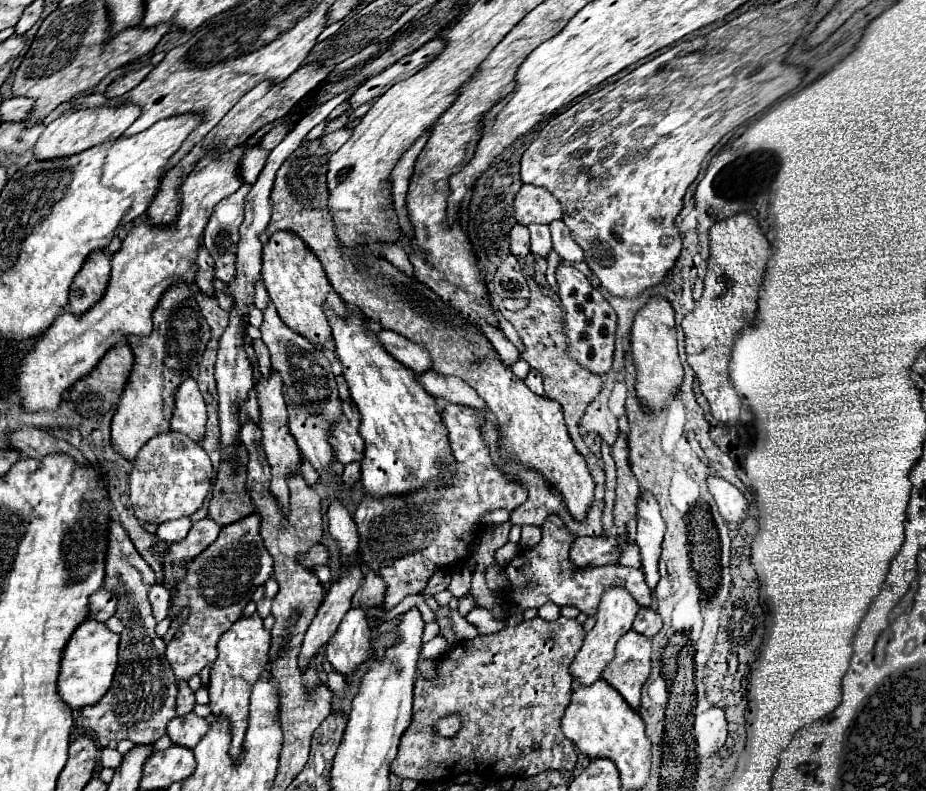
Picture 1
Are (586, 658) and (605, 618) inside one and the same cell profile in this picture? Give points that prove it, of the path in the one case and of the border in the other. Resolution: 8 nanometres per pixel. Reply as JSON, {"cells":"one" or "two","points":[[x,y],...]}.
{"cells":"one","points":[[585,657]]}

